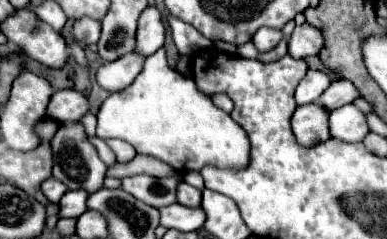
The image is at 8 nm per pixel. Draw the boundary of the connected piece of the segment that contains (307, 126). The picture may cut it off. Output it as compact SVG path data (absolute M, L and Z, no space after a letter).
M309 103L297 107L291 119L293 133L303 147L323 143L331 137L329 133L329 111L323 105Z

